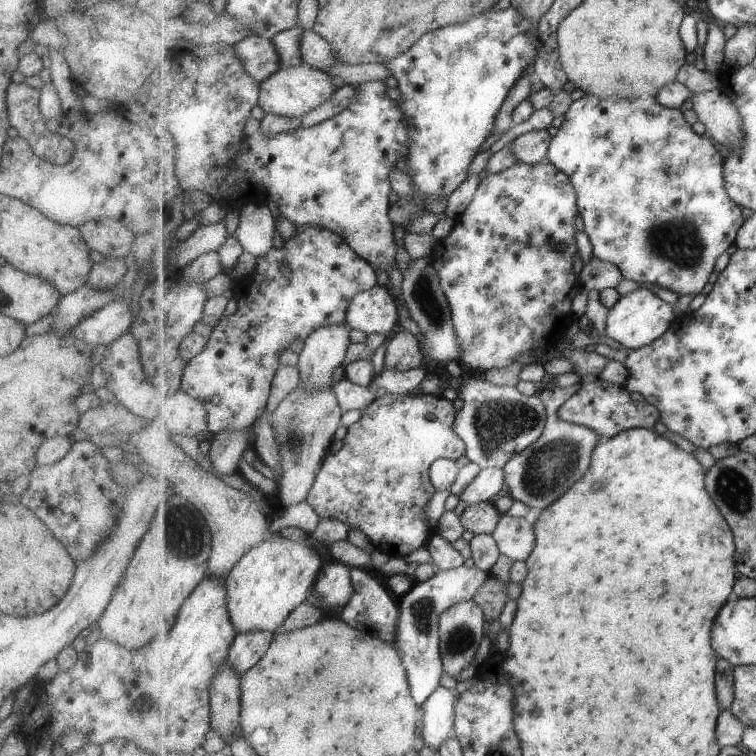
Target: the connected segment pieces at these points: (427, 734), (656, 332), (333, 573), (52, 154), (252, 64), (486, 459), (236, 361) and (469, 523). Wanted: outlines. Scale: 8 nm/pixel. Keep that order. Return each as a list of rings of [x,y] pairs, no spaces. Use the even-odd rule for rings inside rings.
[[[439,684],[439,688],[421,705],[424,726],[420,730],[420,738],[437,751],[443,740],[447,742],[457,737],[455,702],[459,694],[461,692],[457,688],[445,688],[443,684]]]
[[[638,287],[622,296],[621,300],[610,308],[605,333],[623,347],[635,350],[663,336],[676,322],[678,316],[674,304],[661,300],[649,288]]]
[[[327,560],[314,590],[320,600],[329,606],[328,615],[339,616],[339,612],[349,604],[355,592],[351,567],[341,561]]]
[[[11,81],[7,85],[7,88],[5,88],[5,108],[7,108],[9,127],[13,126],[15,128],[18,136],[29,144],[37,158],[47,160],[49,164],[67,164],[72,158],[74,147],[66,136],[49,132],[49,129],[46,127],[46,121],[37,106],[39,94],[41,94],[40,89],[24,83]]]
[[[251,35],[235,44],[237,56],[243,60],[247,72],[263,84],[281,69],[281,56],[272,40],[259,35]]]
[[[465,375],[456,390],[457,397],[462,401],[462,407],[456,418],[456,432],[466,442],[468,452],[465,455],[470,462],[484,468],[504,468],[504,466],[528,446],[539,440],[547,426],[548,414],[540,394],[526,396],[516,387],[502,387],[485,380],[476,380]]]
[[[299,226],[297,228],[297,236],[293,236],[291,240],[282,241],[281,247],[274,247],[269,250],[265,256],[257,257],[257,266],[253,273],[244,277],[240,283],[235,283],[233,287],[233,295],[237,301],[237,310],[229,316],[221,317],[221,322],[217,324],[215,330],[211,333],[207,348],[200,352],[195,358],[192,358],[185,366],[185,372],[181,384],[181,389],[189,393],[197,400],[200,400],[205,408],[208,409],[208,428],[212,434],[219,434],[228,430],[247,430],[254,425],[257,420],[265,414],[267,400],[269,400],[269,390],[271,390],[271,382],[275,378],[275,372],[279,368],[278,358],[283,351],[290,350],[290,344],[300,339],[304,342],[317,330],[317,328],[325,328],[325,326],[333,326],[334,324],[346,324],[348,308],[351,306],[353,298],[363,292],[369,290],[374,281],[373,268],[364,264],[362,256],[353,251],[351,246],[337,235],[331,232],[329,228],[321,228],[319,226]]]
[[[485,502],[470,504],[460,517],[465,530],[471,531],[474,535],[492,535],[500,523],[502,515],[495,503]]]

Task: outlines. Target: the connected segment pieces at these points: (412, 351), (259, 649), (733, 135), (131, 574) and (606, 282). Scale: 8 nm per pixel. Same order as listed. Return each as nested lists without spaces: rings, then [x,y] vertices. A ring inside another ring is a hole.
[[[402,329],[389,341],[385,356],[385,368],[393,368],[399,372],[423,367],[425,356],[422,354],[422,344],[415,334]]]
[[[265,631],[236,635],[228,655],[235,672],[241,672],[242,675],[249,672],[267,654],[275,636],[276,634]]]
[[[723,88],[694,93],[694,112],[713,140],[730,150],[743,142],[743,122],[740,110]]]
[[[179,493],[174,495],[170,510],[153,515],[147,532],[135,546],[109,604],[99,617],[99,636],[127,650],[141,648],[153,637],[169,636],[185,600],[206,578],[212,538],[211,527],[201,510]]]
[[[592,255],[589,262],[584,264],[580,273],[580,280],[585,290],[602,291],[609,288],[617,288],[619,282],[623,280],[618,266],[599,260],[597,256]]]

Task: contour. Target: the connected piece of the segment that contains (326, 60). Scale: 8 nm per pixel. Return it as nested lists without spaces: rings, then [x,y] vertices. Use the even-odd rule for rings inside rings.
[[[305,29],[305,34],[301,38],[300,51],[305,64],[316,69],[325,70],[325,68],[335,66],[339,62],[335,58],[333,46],[313,30]]]

